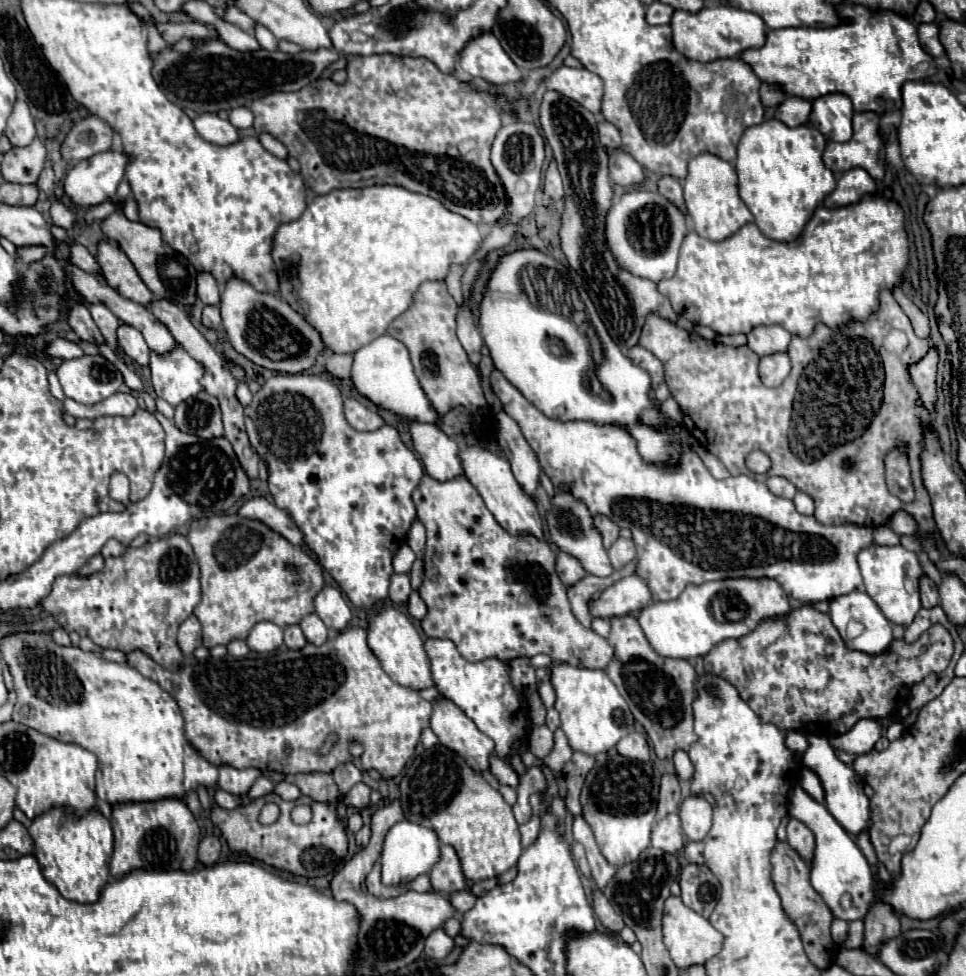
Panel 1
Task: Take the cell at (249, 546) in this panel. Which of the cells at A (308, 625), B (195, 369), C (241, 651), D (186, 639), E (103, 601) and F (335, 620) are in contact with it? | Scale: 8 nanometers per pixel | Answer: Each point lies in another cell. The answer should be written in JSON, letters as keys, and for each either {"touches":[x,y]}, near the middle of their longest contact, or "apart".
{"A":{"touches":[305,616]},"B":"apart","C":{"touches":[237,639]},"D":{"touches":[201,627]},"E":{"touches":[199,570]},"F":{"touches":[316,595]}}

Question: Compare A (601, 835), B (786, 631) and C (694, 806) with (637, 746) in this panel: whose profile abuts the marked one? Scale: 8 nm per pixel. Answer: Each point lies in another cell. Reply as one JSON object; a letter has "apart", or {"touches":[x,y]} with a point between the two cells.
{"A":{"touches":[630,758]},"B":"apart","C":"apart"}

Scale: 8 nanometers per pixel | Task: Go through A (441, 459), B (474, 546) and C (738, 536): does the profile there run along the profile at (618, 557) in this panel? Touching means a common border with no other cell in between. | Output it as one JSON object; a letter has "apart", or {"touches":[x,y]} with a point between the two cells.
{"A":"apart","B":"apart","C":{"touches":[634,547]}}

